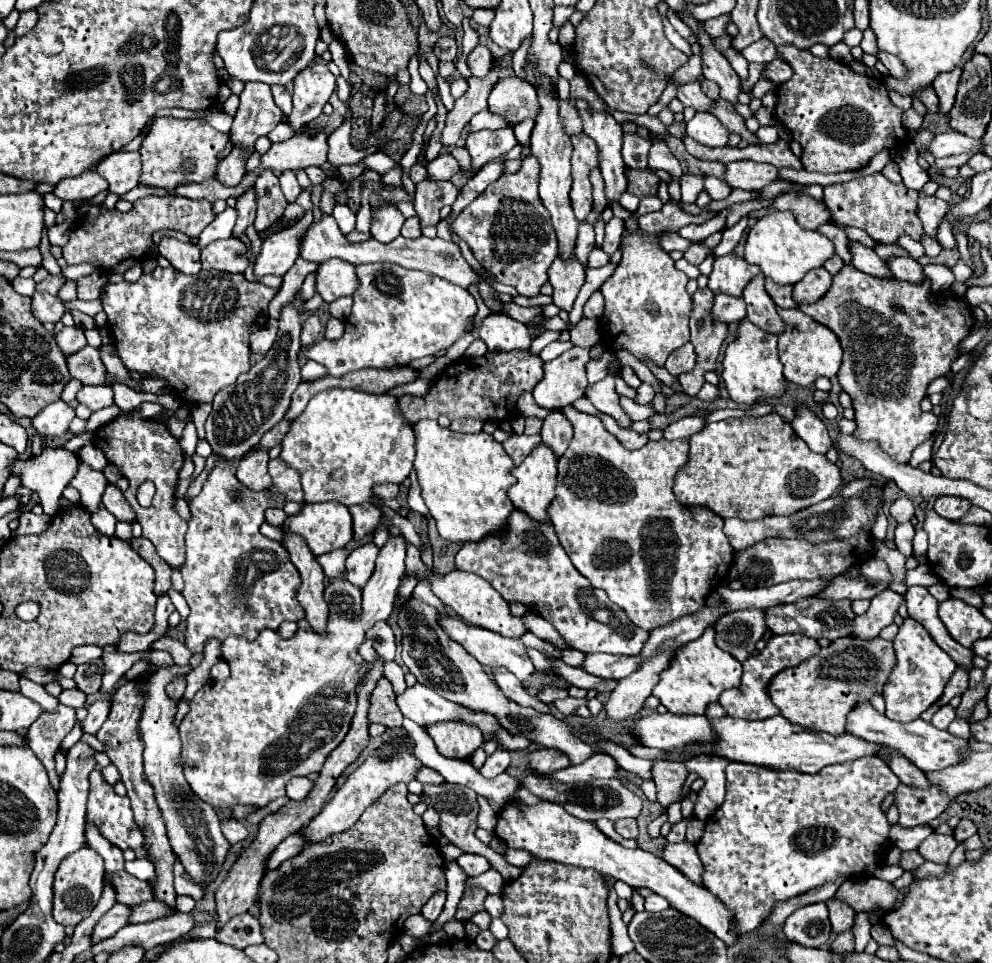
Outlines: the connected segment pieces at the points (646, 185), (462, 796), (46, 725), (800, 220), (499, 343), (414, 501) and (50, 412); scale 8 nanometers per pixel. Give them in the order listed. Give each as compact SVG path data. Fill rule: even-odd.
M647 168L647 170L627 170L627 180L629 180L627 190L635 196L657 192L659 178L653 174L651 168Z
M443 782L443 784L427 784L425 786L425 794L429 800L435 802L433 808L441 808L439 810L439 830L441 834L453 842L455 846L459 846L463 852L473 852L473 854L481 854L489 860L491 868L495 868L497 872L501 872L501 876L505 880L513 880L521 874L521 868L515 868L511 866L499 852L495 852L493 848L489 848L487 844L479 842L477 836L475 836L475 828L477 828L477 812L479 812L479 802L477 802L477 794L473 790L469 790L467 786L461 786L461 784L449 784L449 782Z
M59 706L57 712L43 712L35 724L27 730L29 748L41 758L47 770L51 786L55 792L59 791L60 778L55 770L55 750L61 746L63 738L69 734L73 724L77 722L75 710L67 706Z
M785 192L777 196L773 200L773 210L793 212L797 224L801 224L807 230L817 230L821 224L827 224L831 220L829 210L823 202L817 202L801 192Z
M489 314L483 320L481 328L473 328L465 338L457 340L453 344L453 348L447 350L445 356L451 360L459 360L475 338L481 338L489 346L489 352L529 350L529 346L531 346L531 334L525 324L513 320L505 314Z
M415 469L410 472L409 479L411 480L411 486L408 492L407 503L410 509L423 516L428 516L429 510L421 497L421 488L417 481Z
M59 400L45 406L35 416L35 420L31 420L31 424L43 436L63 436L69 432L69 424L73 422L73 418L75 418L75 410Z

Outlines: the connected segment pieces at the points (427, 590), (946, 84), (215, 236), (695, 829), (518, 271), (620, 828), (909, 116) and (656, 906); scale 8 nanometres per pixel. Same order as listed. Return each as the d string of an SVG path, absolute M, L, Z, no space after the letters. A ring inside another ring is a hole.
M425 581L418 583L413 590L412 596L437 608L443 616L448 617L447 611L445 610L445 605L439 600L439 598L437 598L437 596L433 594L429 582Z
M955 68L953 72L943 72L941 76L937 76L937 80L933 80L933 88L939 96L939 110L943 114L947 114L955 102L959 76L961 76L961 68Z
M227 208L227 210L223 210L221 214L217 214L215 220L199 234L197 246L199 246L199 248L205 248L207 244L211 244L211 242L215 242L215 240L229 238L229 236L231 236L231 230L233 230L233 226L235 226L235 218L237 218L235 208Z
M693 820L693 822L689 822L689 828L687 828L687 838L685 840L689 840L689 844L693 844L693 846L697 846L697 840L701 840L701 832L705 832L705 824L707 824L707 820Z
M528 156L522 160L521 168L513 174L501 176L489 188L493 192L479 194L453 222L453 230L459 238L463 238L475 258L497 276L501 284L513 286L521 296L537 296L539 288L547 282L547 268L557 258L557 236L553 236L553 224L549 210L543 206L539 198L540 164L535 156Z
M621 818L615 822L614 828L625 839L636 839L639 834L638 823L635 818Z
M909 108L909 110L903 112L903 124L905 124L905 128L907 128L909 132L911 132L911 130L919 130L921 124L923 124L923 118L921 118L913 108Z
M651 894L651 896L645 898L645 910L649 910L649 912L661 912L665 908L669 908L669 902L663 896L659 896L659 894Z

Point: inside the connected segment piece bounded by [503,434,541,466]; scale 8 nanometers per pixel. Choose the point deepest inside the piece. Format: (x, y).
(517, 447)

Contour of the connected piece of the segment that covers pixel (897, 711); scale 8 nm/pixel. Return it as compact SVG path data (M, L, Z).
M907 618L899 628L893 640L893 648L897 654L897 666L883 688L883 698L887 704L885 716L895 722L911 722L919 718L919 714L925 712L941 696L957 664L943 648L937 646L937 642L929 636L929 632L925 632L925 626L917 624L917 620L913 618Z

